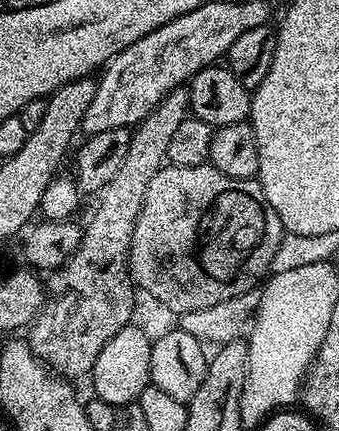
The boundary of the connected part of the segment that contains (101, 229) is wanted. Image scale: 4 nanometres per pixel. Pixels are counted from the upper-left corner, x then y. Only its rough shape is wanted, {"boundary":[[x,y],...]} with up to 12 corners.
{"boundary":[[178,86],[133,127],[82,242],[28,327],[53,373],[89,375],[131,325],[148,180],[190,114]]}

